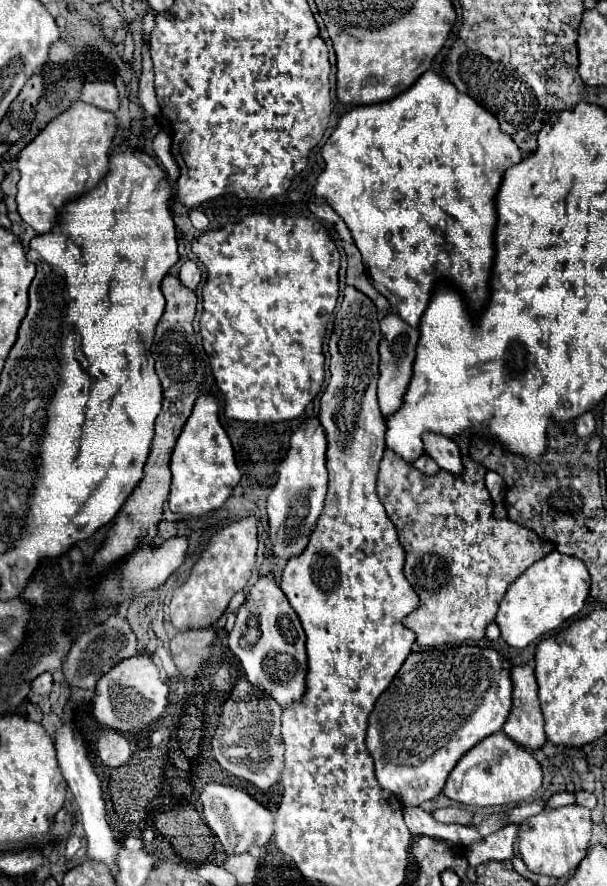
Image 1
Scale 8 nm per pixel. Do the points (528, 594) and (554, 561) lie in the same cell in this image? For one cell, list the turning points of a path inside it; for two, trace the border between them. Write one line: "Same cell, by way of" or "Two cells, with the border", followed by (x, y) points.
Same cell, by way of (544, 586)

